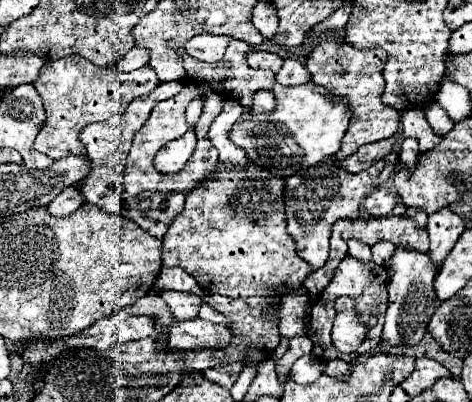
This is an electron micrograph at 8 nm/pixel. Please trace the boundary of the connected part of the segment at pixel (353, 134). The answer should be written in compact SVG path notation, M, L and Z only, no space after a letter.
M331 37L331 39L319 41L305 63L313 83L327 87L331 95L343 95L343 99L353 107L353 113L355 113L351 127L347 129L347 135L343 137L343 145L339 153L335 155L335 159L345 159L353 155L361 145L387 139L395 135L395 131L399 129L401 113L395 113L395 109L385 107L381 103L381 93L385 87L385 81L381 75L383 61L387 61L387 53L383 53L383 49L359 51L347 45L343 37Z

